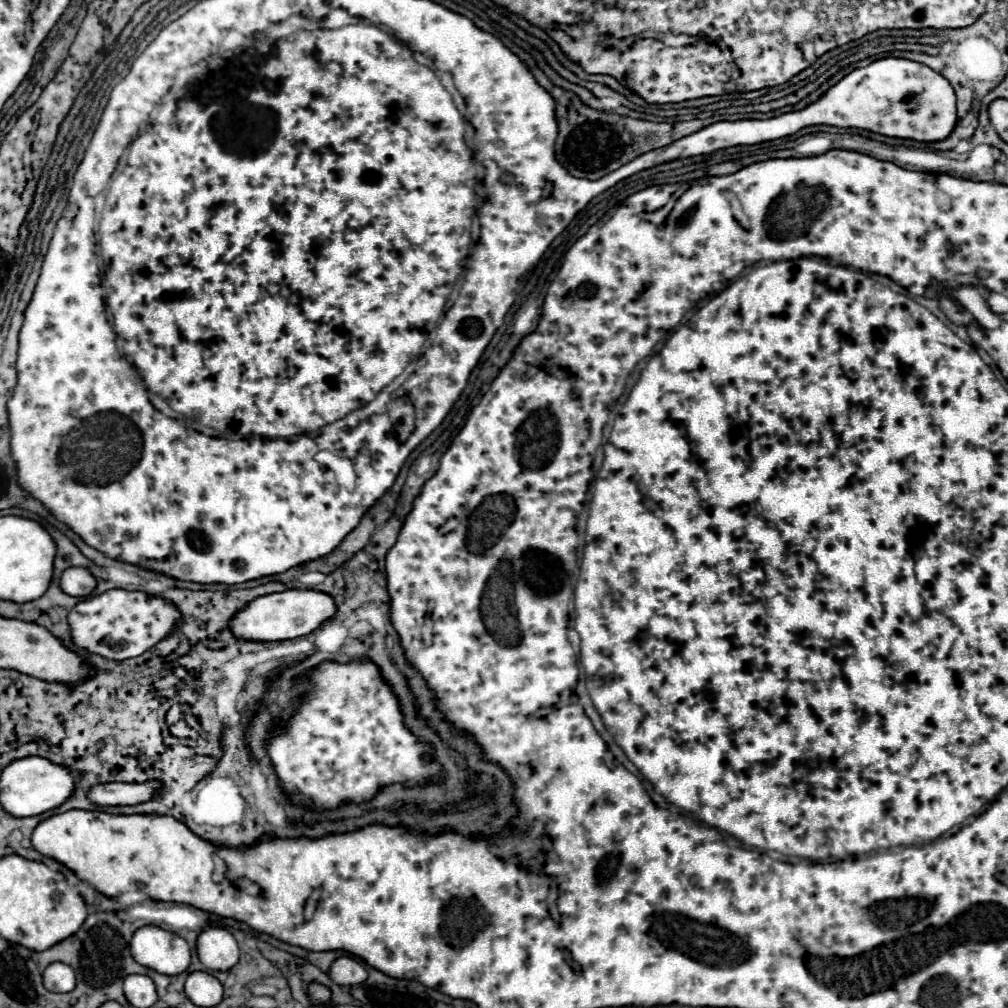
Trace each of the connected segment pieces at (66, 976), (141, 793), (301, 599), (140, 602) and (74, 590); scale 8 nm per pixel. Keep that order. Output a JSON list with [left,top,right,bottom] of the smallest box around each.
[[44,963,74,993],[90,783,160,805],[230,589,336,641],[68,589,182,661],[62,567,96,597]]

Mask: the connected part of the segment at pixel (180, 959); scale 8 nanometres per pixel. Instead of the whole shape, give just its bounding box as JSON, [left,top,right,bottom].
[130,925,190,975]

